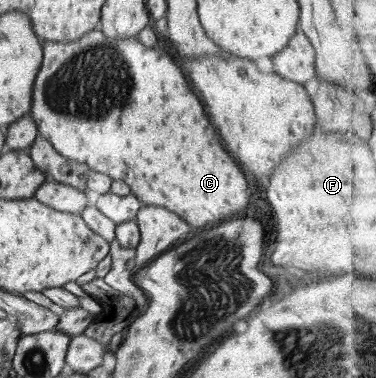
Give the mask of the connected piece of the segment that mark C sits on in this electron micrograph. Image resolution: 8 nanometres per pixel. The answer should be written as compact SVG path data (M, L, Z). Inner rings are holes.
M95 29L72 42L45 41L42 48L43 59L39 73L36 75L35 88L32 91L30 112L32 119L37 124L39 135L48 139L63 157L83 163L92 171L109 175L112 180L125 181L131 189L131 194L135 195L139 202L147 206L167 207L169 211L177 213L181 219L185 219L193 227L205 227L209 223L229 219L249 205L249 193L247 193L249 187L247 187L245 175L241 173L237 163L231 159L231 155L219 143L217 129L209 123L199 97L193 93L193 89L189 87L181 69L175 65L171 55L167 54L161 45L153 48L146 47L138 37L112 40L104 35L103 30Z

